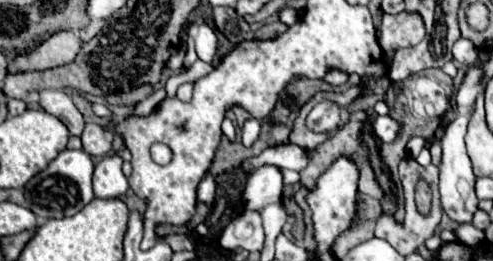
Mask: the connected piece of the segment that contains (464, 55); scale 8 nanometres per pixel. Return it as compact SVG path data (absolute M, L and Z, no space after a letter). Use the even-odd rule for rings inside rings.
M459 38L459 40L453 44L453 56L455 56L455 60L463 62L465 66L469 66L471 62L475 62L477 50L475 50L475 46L473 46L467 38Z

